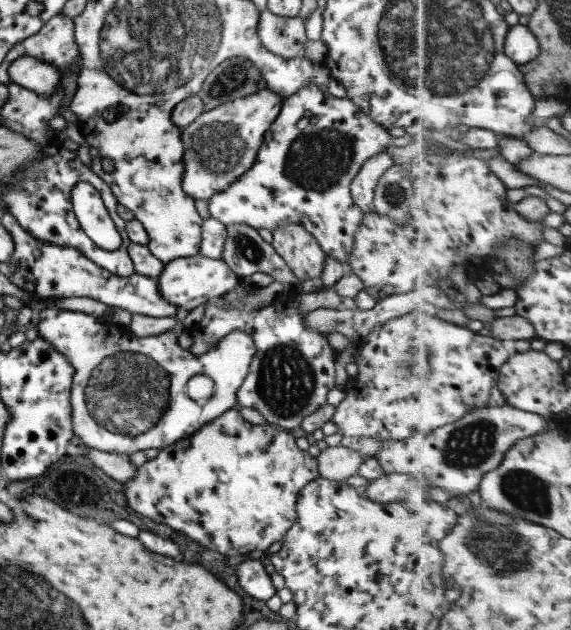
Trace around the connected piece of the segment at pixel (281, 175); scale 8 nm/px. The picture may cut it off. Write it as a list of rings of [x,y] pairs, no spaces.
[[[310,81],[281,102],[277,118],[266,130],[248,171],[222,192],[216,192],[206,200],[209,217],[224,226],[246,224],[255,230],[266,229],[270,232],[285,224],[300,224],[316,240],[326,256],[348,264],[348,249],[352,247],[352,238],[363,214],[350,195],[352,178],[370,156],[388,148],[394,148],[398,152],[409,151],[420,142],[426,144],[430,138],[431,135],[427,132],[419,133],[415,130],[403,131],[394,136],[376,125],[376,122],[365,116],[350,100],[334,98],[327,92],[321,92],[318,85]]]

